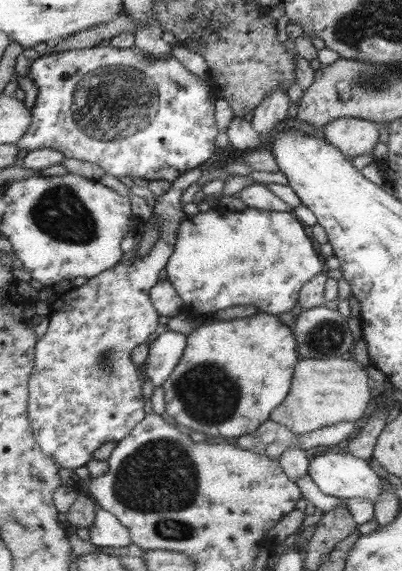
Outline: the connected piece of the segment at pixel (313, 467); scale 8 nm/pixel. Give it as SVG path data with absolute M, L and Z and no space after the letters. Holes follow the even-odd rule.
M328 448L326 452L310 455L307 474L323 495L341 497L343 499L365 499L374 503L384 491L384 481L368 466L367 461L352 457L344 448ZM340 449L340 450L339 450Z

